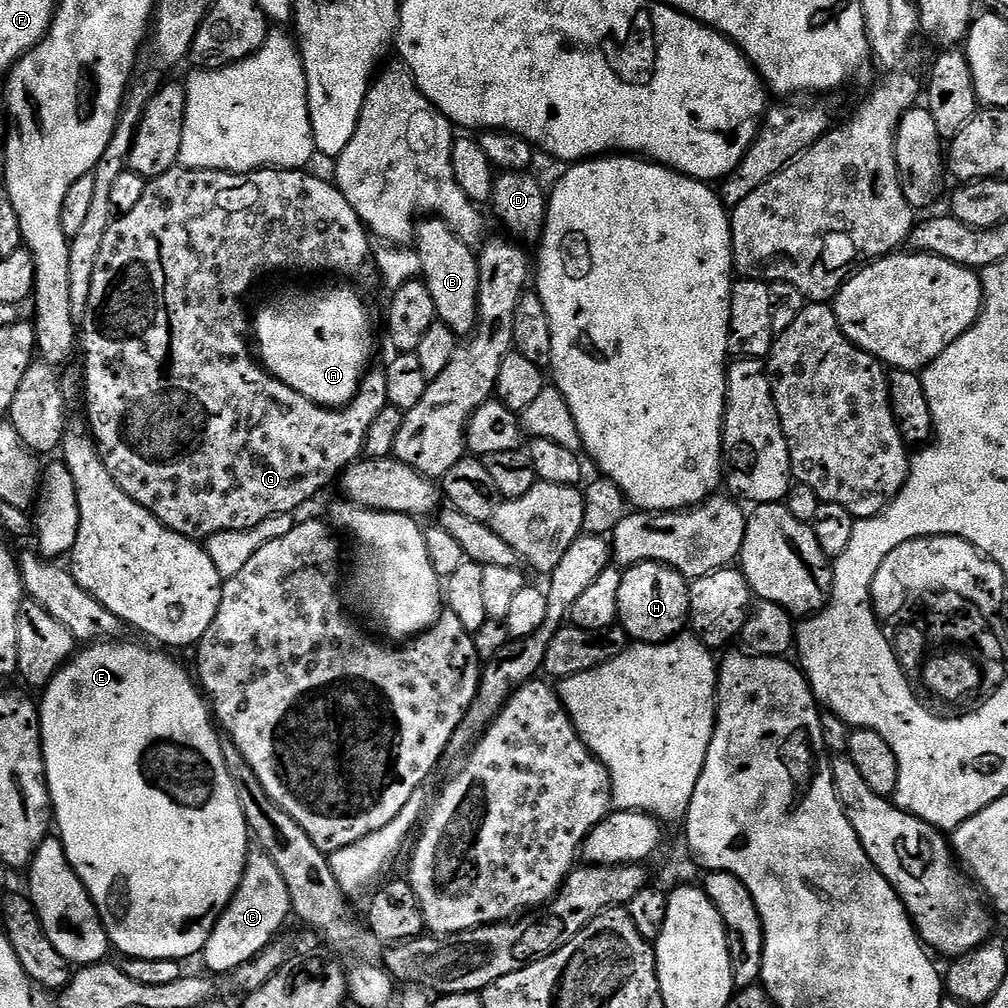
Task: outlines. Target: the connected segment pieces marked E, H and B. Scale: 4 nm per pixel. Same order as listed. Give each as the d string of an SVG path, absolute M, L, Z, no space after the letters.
M113 642L93 644L77 651L76 655L43 689L44 701L39 701L40 733L44 751L44 773L48 779L48 793L52 799L54 828L66 850L70 866L82 878L90 898L96 903L98 914L108 931L113 949L125 952L131 958L166 958L167 960L187 961L187 956L199 957L206 946L206 938L214 930L218 918L234 898L242 882L244 867L250 851L248 819L242 814L242 802L238 802L238 790L226 771L226 758L222 758L221 737L214 723L213 713L198 687L197 681L179 664L167 656L164 650L155 647L143 648L140 644Z
M634 564L623 569L622 586L618 590L618 624L633 641L642 644L662 644L681 635L688 624L689 581L664 564Z
M424 218L414 228L414 251L422 258L422 279L426 286L430 286L437 321L450 326L450 330L454 330L458 338L471 336L478 322L478 266L480 265L473 245L458 238L458 234L454 234L454 230L450 230L450 226L444 220Z

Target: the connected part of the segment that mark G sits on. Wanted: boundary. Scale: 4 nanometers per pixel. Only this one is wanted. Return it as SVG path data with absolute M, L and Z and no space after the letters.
M177 166L171 168L166 174L162 174L158 178L148 181L146 194L142 194L142 199L138 201L138 206L134 206L134 210L130 210L130 214L116 216L111 226L106 230L106 239L102 242L102 254L98 254L98 266L94 266L94 282L90 290L88 309L82 321L84 396L88 399L88 424L92 427L92 429L90 429L90 435L92 439L95 440L97 448L100 449L102 462L106 466L106 470L110 470L110 478L114 478L114 482L118 482L118 486L126 495L134 498L134 502L138 502L146 510L150 510L154 514L154 518L161 520L170 530L174 530L183 536L189 536L191 540L197 542L206 542L214 534L222 534L230 530L250 530L250 526L258 526L258 522L266 522L266 518L274 518L274 514L296 512L300 510L300 507L302 507L307 500L314 499L323 488L328 488L331 484L333 487L333 485L339 481L343 472L364 456L364 447L366 446L368 431L373 423L377 421L378 414L382 414L382 410L389 407L388 395L386 394L386 371L383 367L373 367L371 370L365 372L364 381L360 384L360 389L356 391L356 397L342 408L323 408L321 404L310 402L310 398L306 398L302 394L290 390L290 386L286 386L278 378L270 375L267 368L265 368L254 355L254 348L250 343L250 312L248 316L248 308L244 305L244 295L255 286L256 280L262 279L263 276L270 275L271 272L337 272L340 278L352 278L348 276L358 275L367 264L369 267L370 233L366 225L358 218L358 214L354 214L354 206L350 206L350 202L346 202L346 198L335 184L318 182L318 178L308 175L307 171L285 170L282 168L258 168L255 172L209 172L207 168Z

